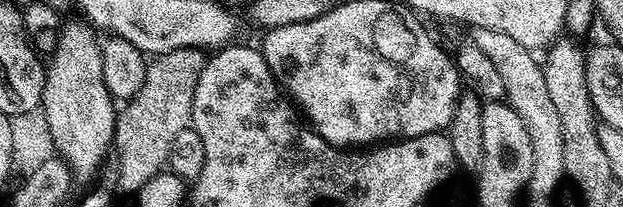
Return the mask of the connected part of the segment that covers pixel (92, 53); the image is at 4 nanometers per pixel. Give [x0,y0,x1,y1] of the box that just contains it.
[41,18,117,181]

